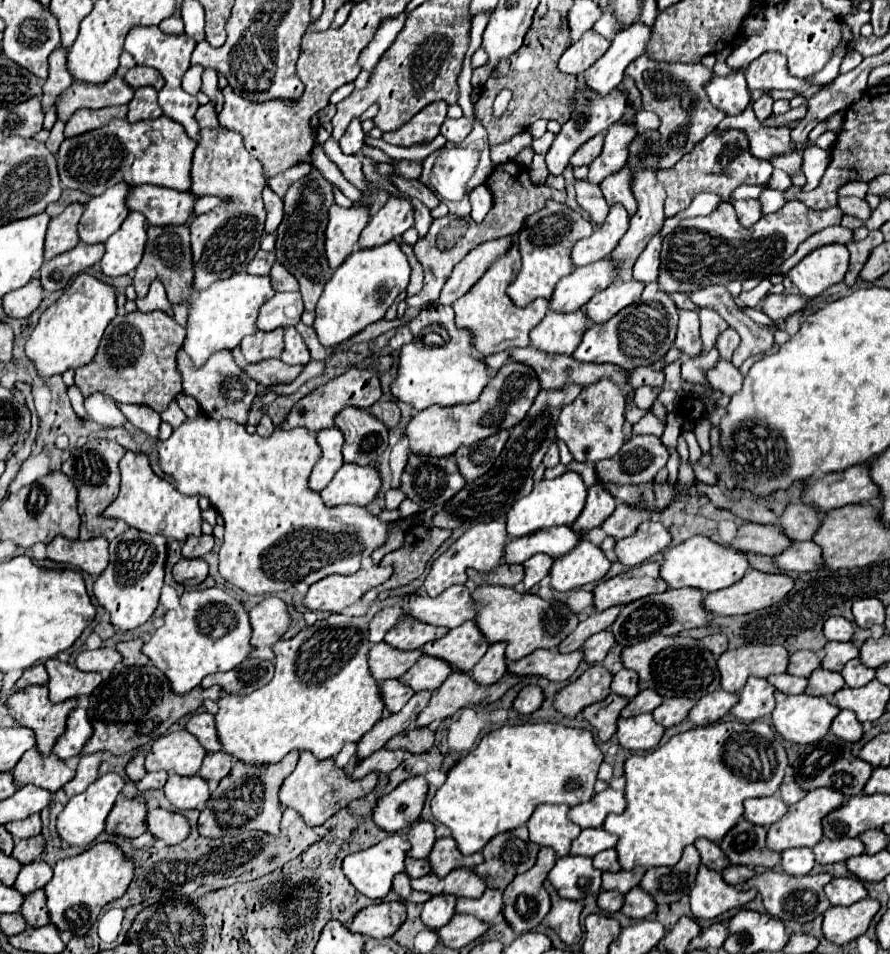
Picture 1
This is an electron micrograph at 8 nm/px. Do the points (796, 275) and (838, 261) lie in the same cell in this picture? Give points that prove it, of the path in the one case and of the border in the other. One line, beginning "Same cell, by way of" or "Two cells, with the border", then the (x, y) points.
Same cell, by way of (802, 279)

